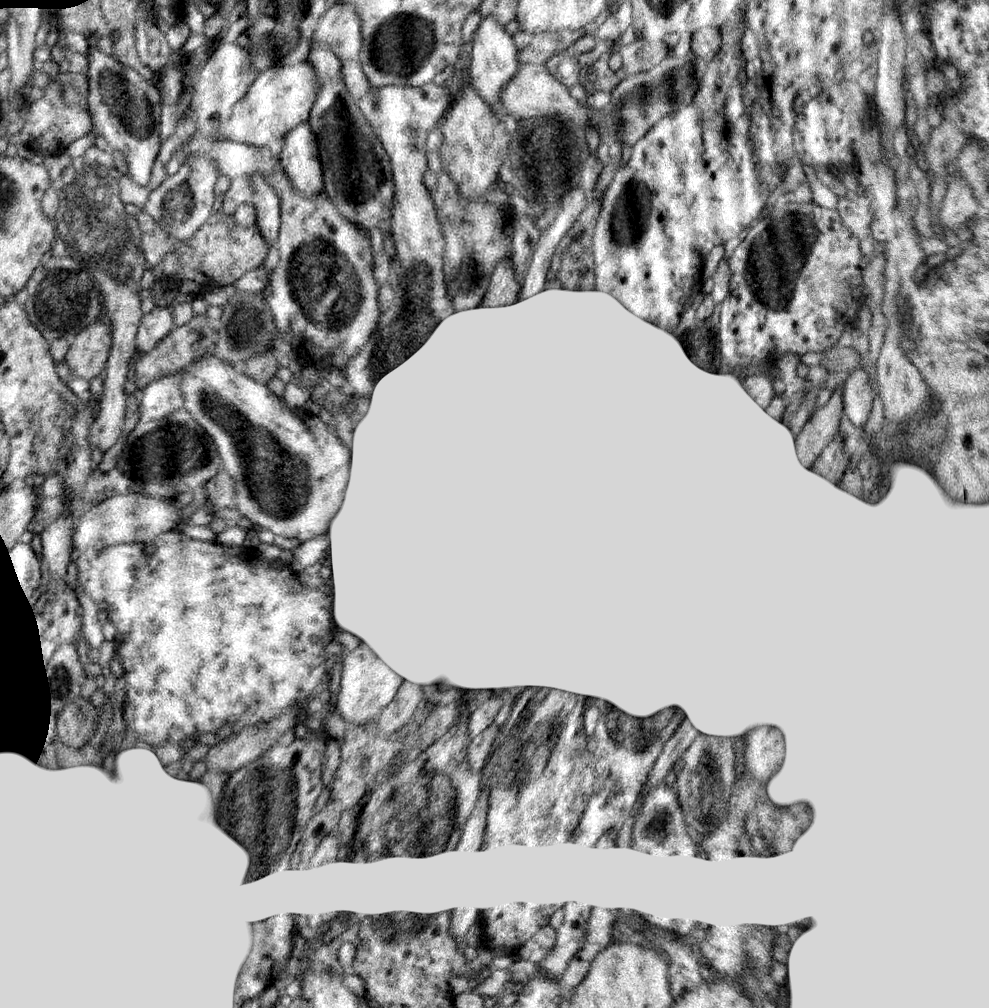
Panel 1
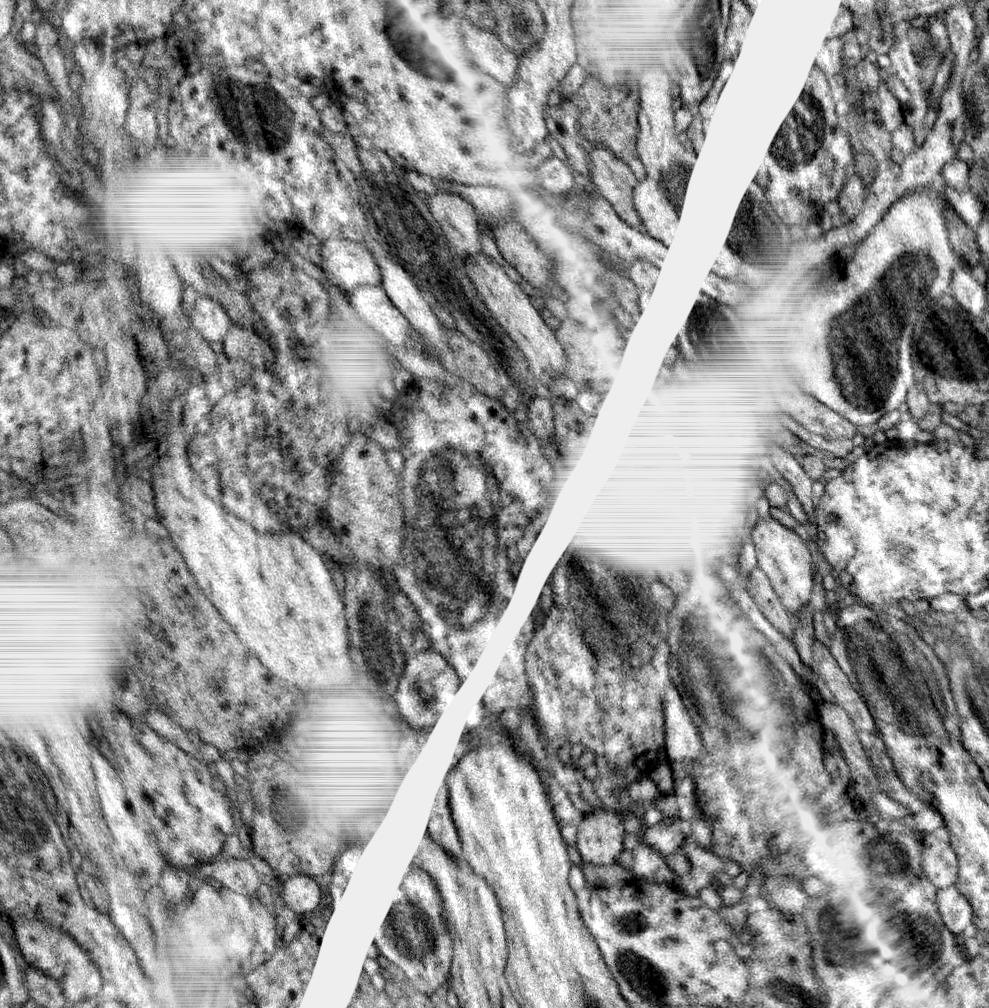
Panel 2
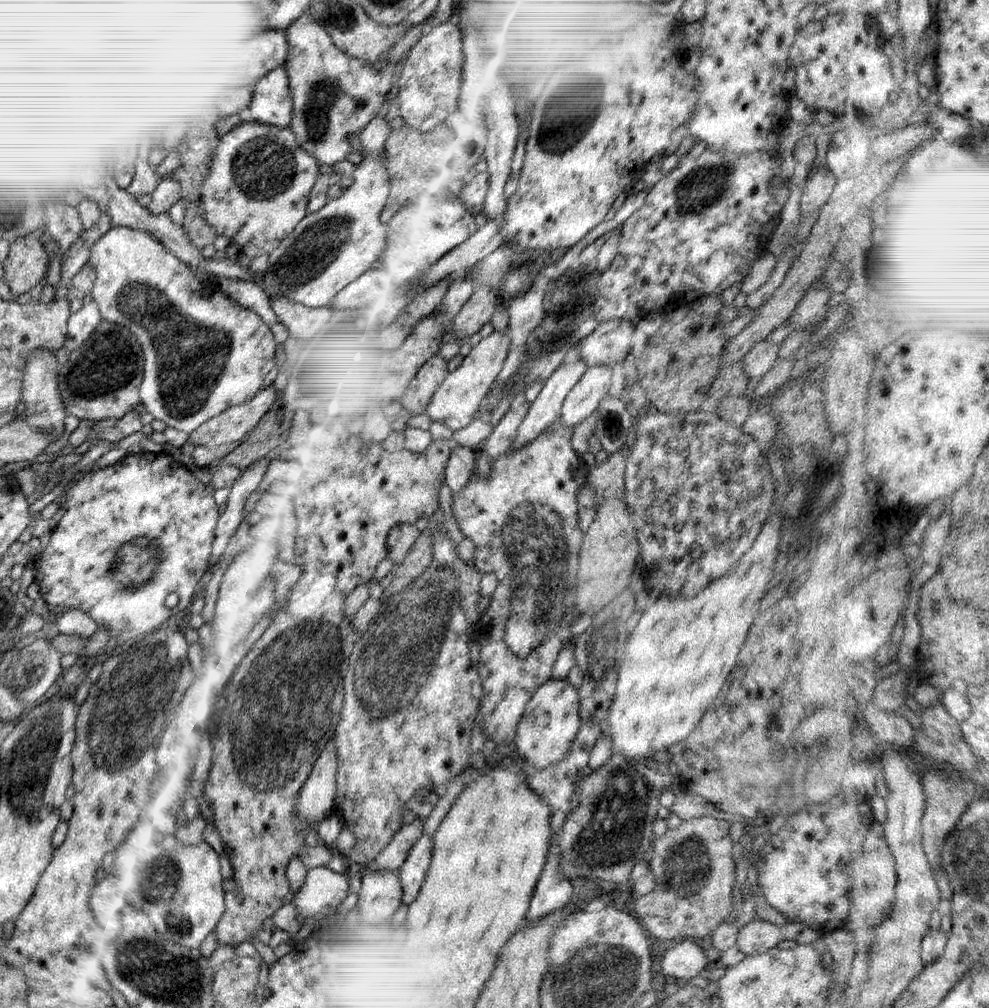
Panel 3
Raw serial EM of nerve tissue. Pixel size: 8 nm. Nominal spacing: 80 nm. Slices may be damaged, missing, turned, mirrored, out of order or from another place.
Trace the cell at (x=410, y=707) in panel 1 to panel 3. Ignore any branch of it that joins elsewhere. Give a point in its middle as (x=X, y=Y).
(x=263, y=604)

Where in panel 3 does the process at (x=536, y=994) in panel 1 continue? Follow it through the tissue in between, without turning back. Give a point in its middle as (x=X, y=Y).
(x=380, y=895)

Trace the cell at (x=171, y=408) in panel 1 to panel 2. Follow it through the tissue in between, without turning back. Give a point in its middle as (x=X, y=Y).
(x=964, y=289)

